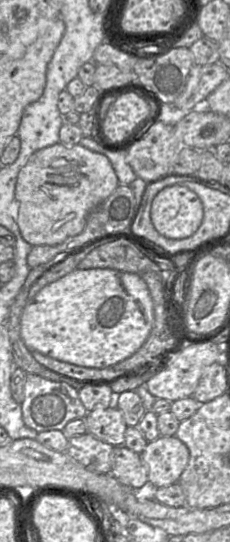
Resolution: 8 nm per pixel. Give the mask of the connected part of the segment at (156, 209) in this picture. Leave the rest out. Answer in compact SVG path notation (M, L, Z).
M172 185L159 191L152 201L150 217L155 229L169 239L192 236L203 221L203 205L189 188Z

